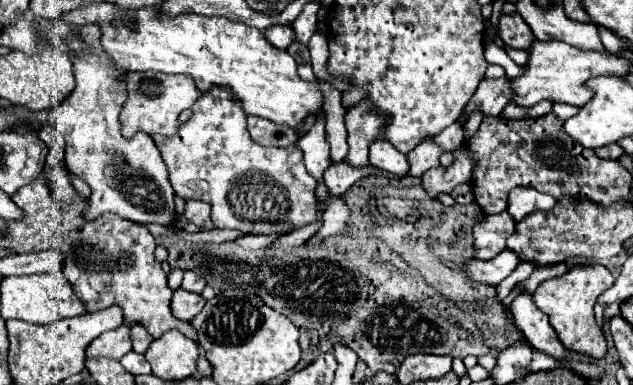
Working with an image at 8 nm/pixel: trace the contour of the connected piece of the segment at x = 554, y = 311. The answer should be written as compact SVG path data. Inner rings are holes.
M603 265L573 267L561 277L543 281L533 293L533 303L537 305L539 311L543 311L549 317L549 323L555 329L559 341L565 345L565 349L587 355L591 359L603 359L607 355L607 343L603 331L595 323L593 305L597 297L611 285L613 285L613 275Z

